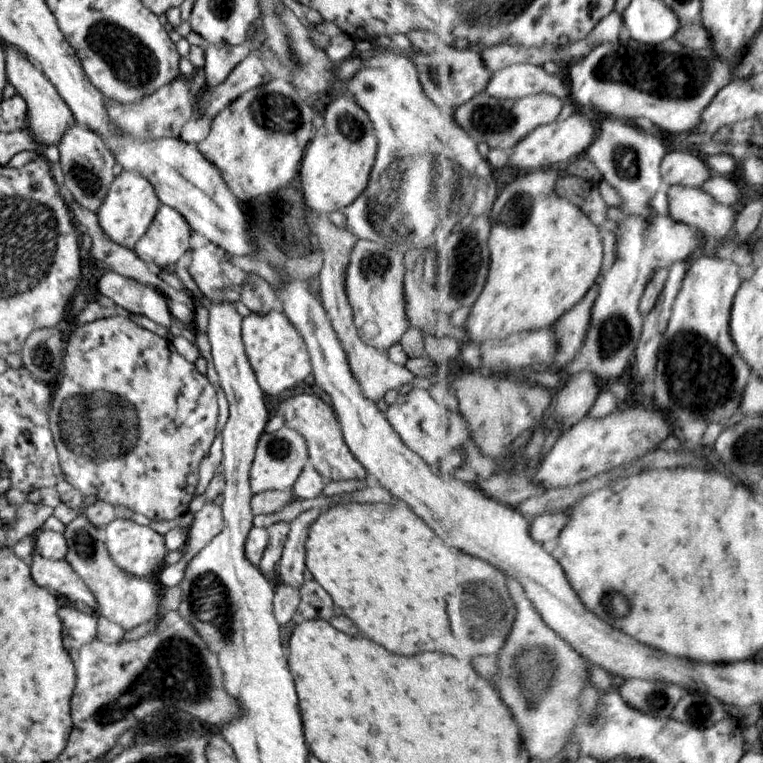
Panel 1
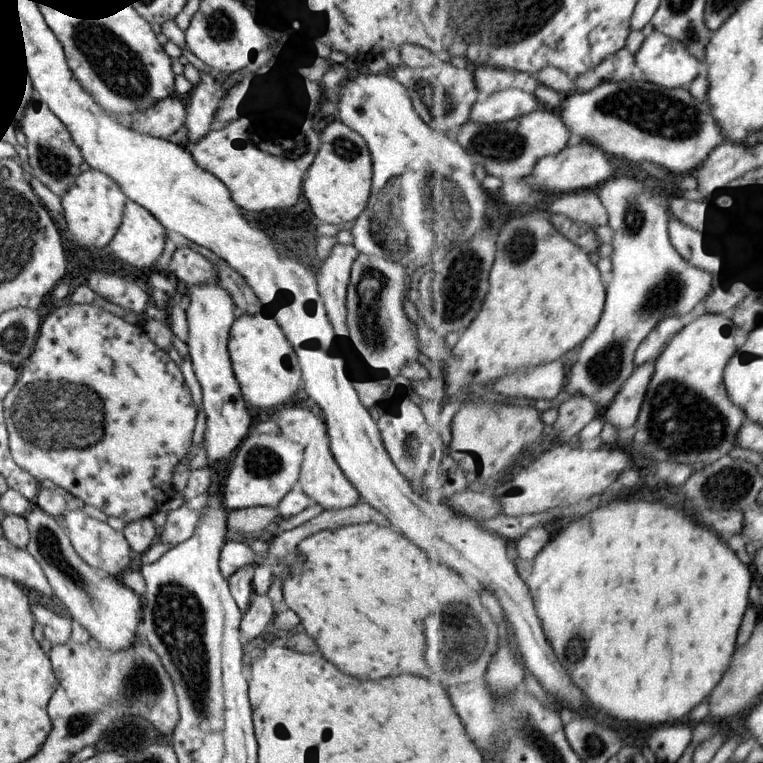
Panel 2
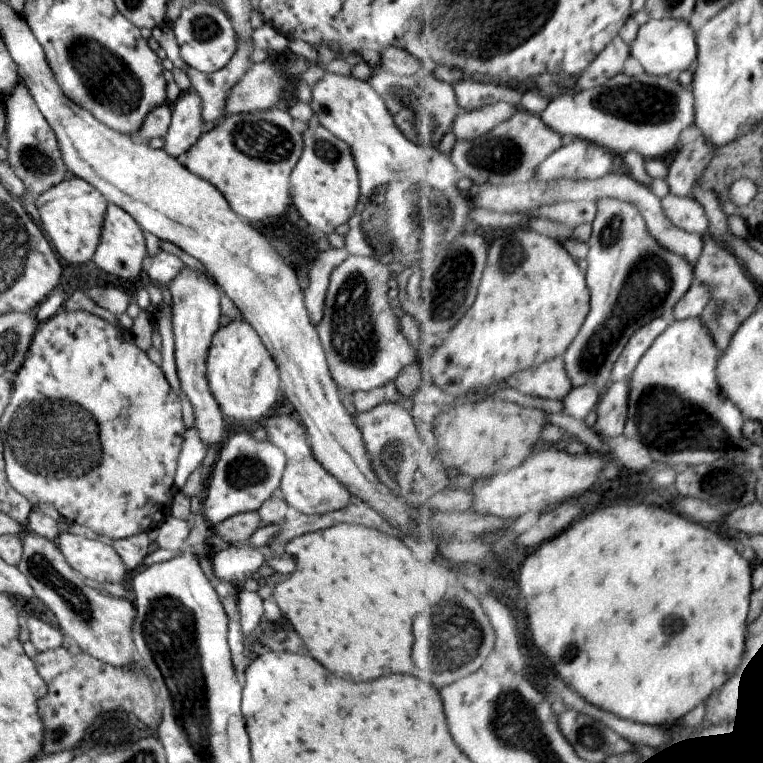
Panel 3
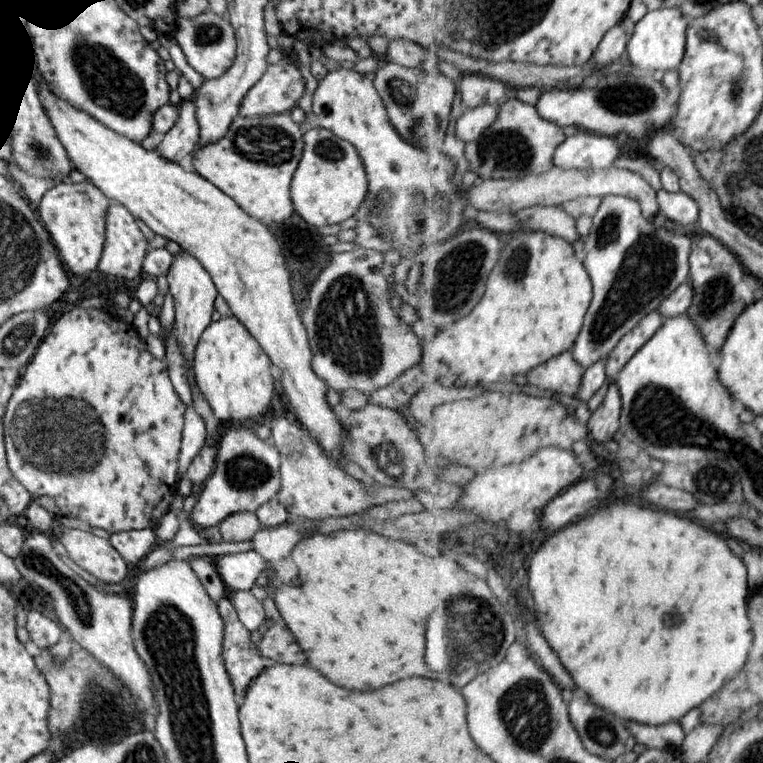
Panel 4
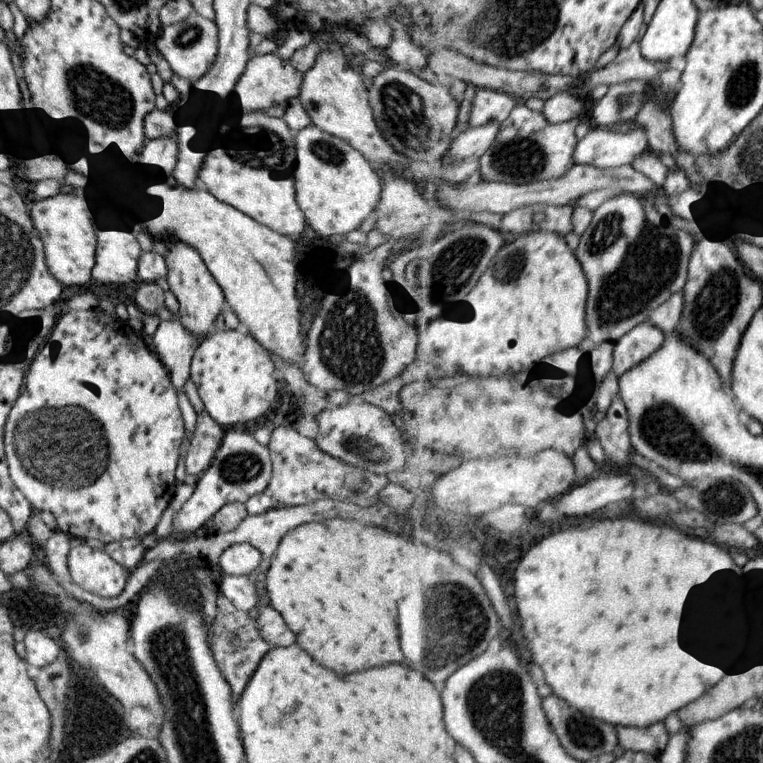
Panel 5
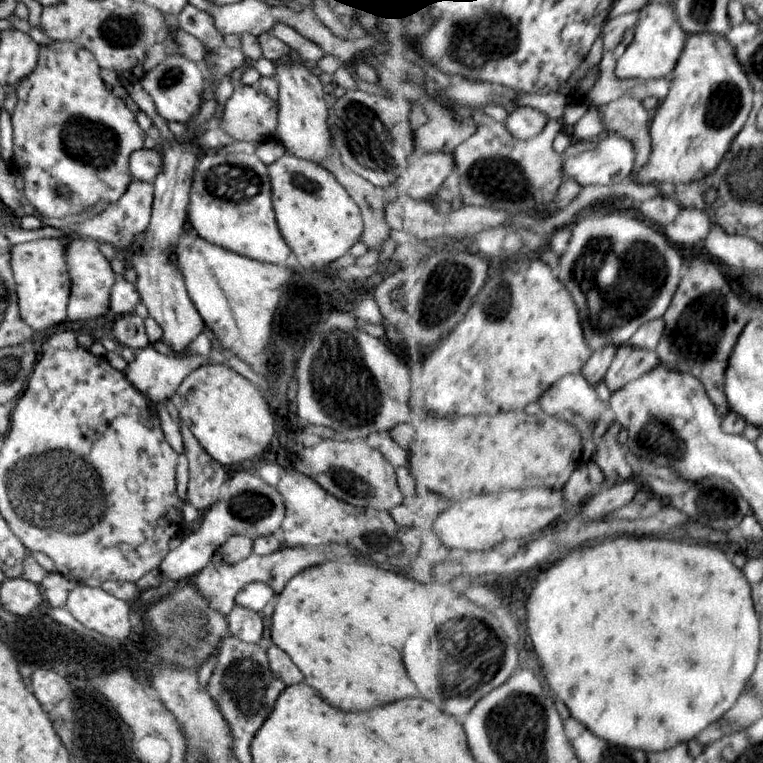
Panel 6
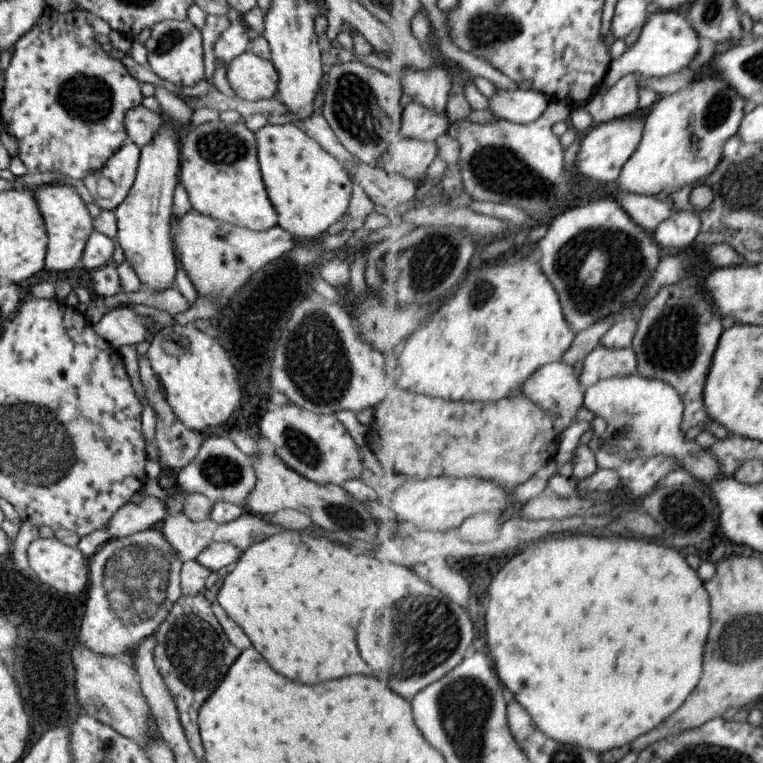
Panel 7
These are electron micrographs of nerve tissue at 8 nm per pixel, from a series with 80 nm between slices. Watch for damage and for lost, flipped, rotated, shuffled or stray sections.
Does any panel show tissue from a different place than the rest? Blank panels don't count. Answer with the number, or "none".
none

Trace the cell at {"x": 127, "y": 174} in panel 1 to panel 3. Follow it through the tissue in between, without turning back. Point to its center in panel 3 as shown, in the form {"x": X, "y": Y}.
{"x": 72, "y": 213}

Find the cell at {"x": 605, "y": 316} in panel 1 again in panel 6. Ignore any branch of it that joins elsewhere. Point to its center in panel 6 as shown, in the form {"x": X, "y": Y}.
{"x": 624, "y": 274}

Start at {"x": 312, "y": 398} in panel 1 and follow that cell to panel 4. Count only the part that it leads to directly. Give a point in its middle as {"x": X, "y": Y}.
{"x": 313, "y": 487}

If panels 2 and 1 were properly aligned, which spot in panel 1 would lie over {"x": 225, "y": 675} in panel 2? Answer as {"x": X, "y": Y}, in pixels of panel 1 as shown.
{"x": 262, "y": 651}

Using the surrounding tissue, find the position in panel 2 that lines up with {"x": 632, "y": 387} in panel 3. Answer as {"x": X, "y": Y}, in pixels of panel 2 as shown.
{"x": 644, "y": 388}

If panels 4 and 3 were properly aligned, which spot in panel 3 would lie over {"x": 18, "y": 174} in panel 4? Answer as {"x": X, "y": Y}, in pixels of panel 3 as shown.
{"x": 14, "y": 173}

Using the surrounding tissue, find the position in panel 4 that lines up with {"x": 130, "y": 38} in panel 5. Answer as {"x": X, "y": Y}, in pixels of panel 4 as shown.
{"x": 145, "y": 31}

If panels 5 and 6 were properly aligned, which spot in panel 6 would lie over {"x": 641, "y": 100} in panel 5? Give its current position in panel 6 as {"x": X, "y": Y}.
{"x": 619, "y": 121}

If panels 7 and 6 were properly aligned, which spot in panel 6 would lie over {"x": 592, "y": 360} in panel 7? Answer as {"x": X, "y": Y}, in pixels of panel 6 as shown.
{"x": 617, "y": 366}

